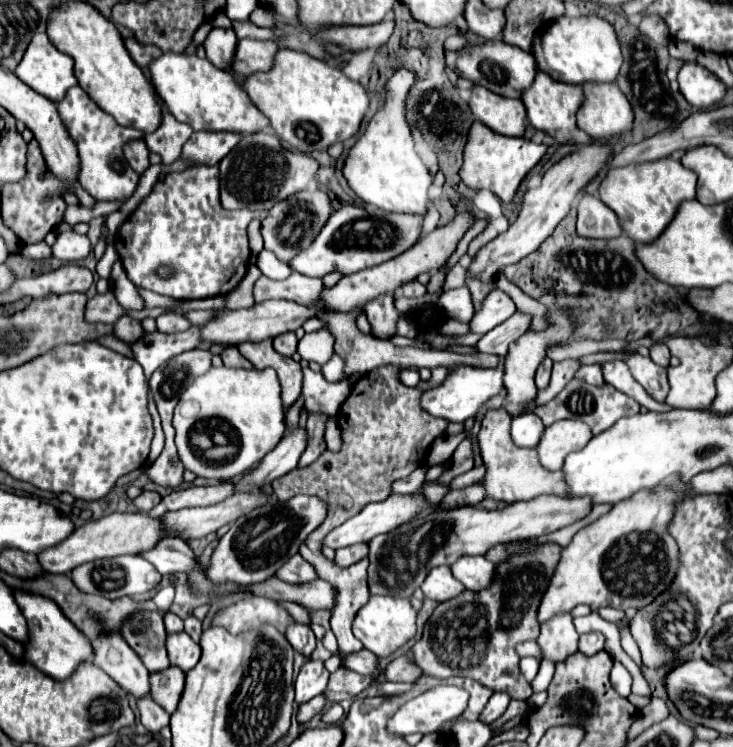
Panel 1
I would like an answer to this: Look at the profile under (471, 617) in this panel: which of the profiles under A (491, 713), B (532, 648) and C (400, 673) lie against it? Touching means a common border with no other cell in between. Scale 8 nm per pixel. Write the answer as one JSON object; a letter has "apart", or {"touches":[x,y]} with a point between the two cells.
{"A":{"touches":[504,694]},"B":{"touches":[521,642]},"C":{"touches":[418,665]}}

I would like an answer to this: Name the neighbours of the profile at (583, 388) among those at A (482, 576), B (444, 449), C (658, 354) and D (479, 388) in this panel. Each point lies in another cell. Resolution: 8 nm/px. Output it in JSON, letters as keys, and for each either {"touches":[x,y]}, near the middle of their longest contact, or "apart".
{"A":"apart","B":"apart","C":"apart","D":"apart"}

